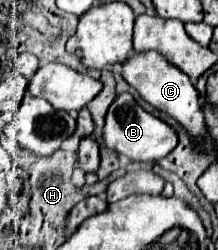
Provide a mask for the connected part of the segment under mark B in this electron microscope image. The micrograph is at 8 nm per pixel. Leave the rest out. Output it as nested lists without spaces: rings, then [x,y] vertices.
[[[119,94],[107,110],[103,126],[103,142],[107,150],[115,154],[125,154],[135,162],[159,162],[159,160],[141,160],[141,158],[165,158],[177,146],[177,134],[157,116],[145,112],[131,94]]]

